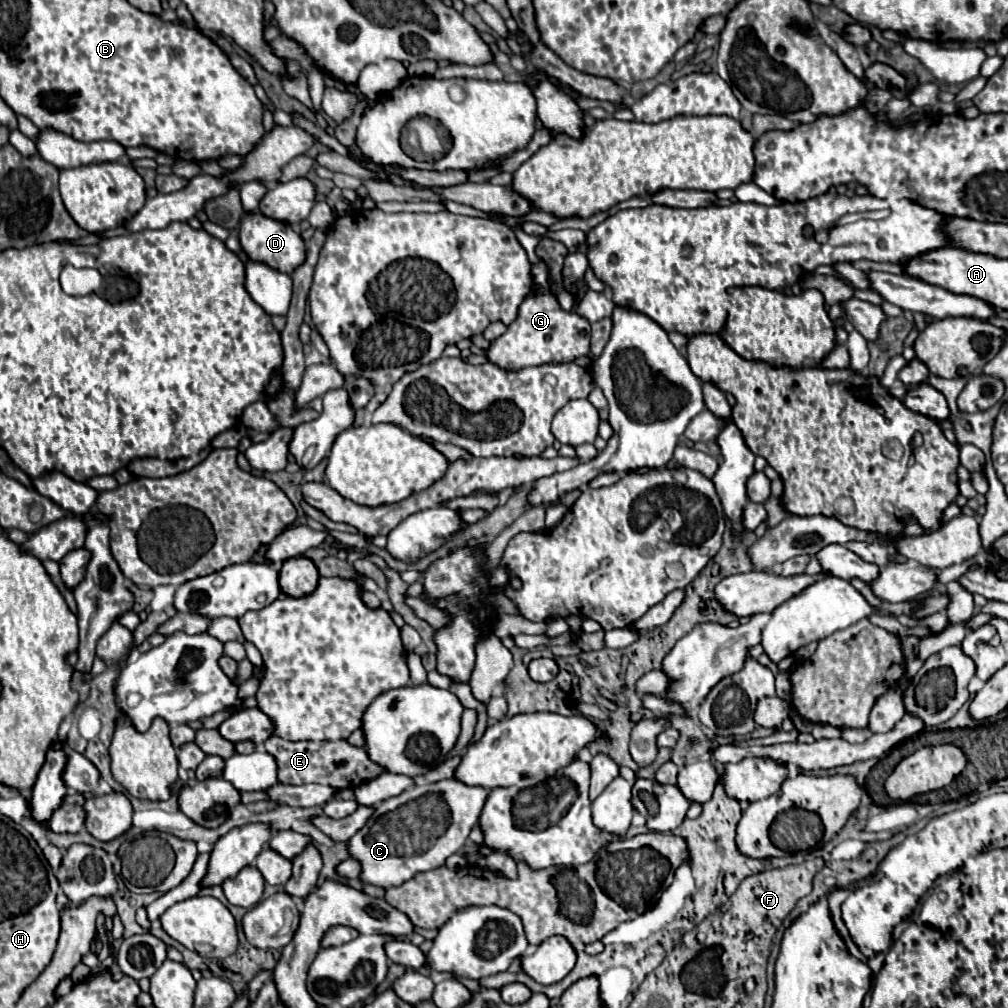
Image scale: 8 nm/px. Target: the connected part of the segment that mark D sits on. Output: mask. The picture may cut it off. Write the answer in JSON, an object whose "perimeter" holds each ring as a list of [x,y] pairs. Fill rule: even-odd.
{"perimeter":[[[259,211],[245,213],[245,217],[241,219],[241,225],[239,225],[239,241],[241,241],[243,251],[249,255],[249,259],[261,261],[287,275],[291,275],[305,261],[305,241],[301,239],[301,235],[295,233],[291,229],[291,225],[269,219],[265,215],[261,215]]]}

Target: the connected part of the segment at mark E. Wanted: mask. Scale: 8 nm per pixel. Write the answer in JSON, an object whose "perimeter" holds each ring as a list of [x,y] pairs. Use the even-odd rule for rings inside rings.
{"perimeter":[[[271,735],[265,741],[265,749],[277,761],[279,783],[287,783],[287,785],[323,783],[323,785],[331,785],[337,789],[347,789],[347,787],[355,789],[361,783],[371,781],[371,779],[379,777],[381,773],[385,773],[385,767],[381,767],[369,759],[369,753],[365,751],[365,747],[355,747],[345,739],[315,743],[315,741],[289,741],[289,739]]]}

